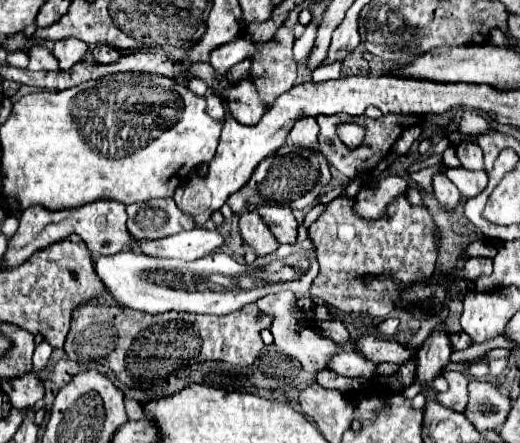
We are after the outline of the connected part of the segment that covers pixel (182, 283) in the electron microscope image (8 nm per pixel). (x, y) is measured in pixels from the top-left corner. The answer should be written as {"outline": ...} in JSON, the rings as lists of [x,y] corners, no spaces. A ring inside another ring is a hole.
{"outline":[[[311,240],[299,242],[295,246],[281,246],[275,254],[271,256],[261,256],[253,262],[253,268],[265,268],[275,260],[283,260],[285,256],[293,254],[293,252],[305,252],[307,260],[309,260],[309,268],[293,282],[283,282],[283,284],[263,284],[263,286],[255,286],[249,288],[247,280],[249,280],[249,264],[237,264],[229,254],[223,252],[213,252],[209,256],[203,256],[201,260],[193,260],[193,262],[185,262],[185,260],[167,260],[167,258],[157,258],[157,256],[145,256],[141,252],[119,252],[115,256],[97,256],[93,258],[93,268],[97,272],[97,276],[101,278],[107,294],[113,296],[113,300],[119,306],[131,308],[131,310],[141,310],[147,314],[163,314],[169,310],[175,312],[201,312],[201,314],[215,314],[215,316],[225,316],[231,314],[239,308],[243,308],[249,302],[259,300],[265,294],[271,292],[279,292],[279,290],[291,290],[295,296],[303,296],[309,292],[311,282],[315,280],[315,276],[319,274],[319,264],[315,258],[315,250]],[[157,268],[165,268],[171,274],[175,274],[173,286],[165,286],[165,284],[157,284],[153,278],[149,278],[145,274],[145,270],[157,270]]]}

